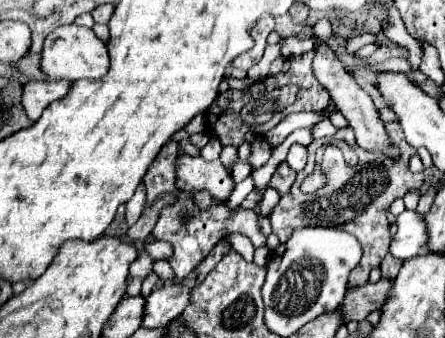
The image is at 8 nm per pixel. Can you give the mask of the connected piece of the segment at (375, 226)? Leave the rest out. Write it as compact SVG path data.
M388 122L386 132L392 138L392 146L400 152L396 158L386 158L386 156L382 156L382 152L370 152L370 150L364 150L358 146L360 162L356 166L350 166L350 174L346 174L348 178L346 176L344 178L328 176L326 184L320 190L316 190L314 194L300 192L300 182L310 170L310 164L306 164L306 168L298 172L290 192L284 194L280 198L280 202L274 206L274 210L270 212L272 230L274 230L274 234L278 234L280 242L286 242L288 234L292 234L294 228L302 228L302 226L330 226L330 228L340 228L340 230L354 234L364 248L364 256L350 274L352 286L364 286L368 282L370 270L380 266L382 258L388 252L390 222L386 218L386 212L388 212L390 204L396 198L402 198L406 194L406 190L420 188L424 182L422 174L412 174L408 168L408 160L410 160L410 156L416 154L416 148L404 140L404 132L402 132L400 124Z

